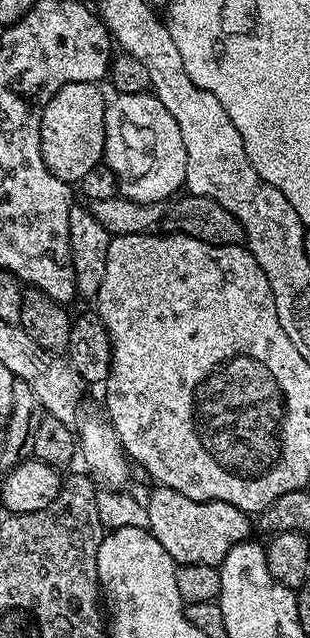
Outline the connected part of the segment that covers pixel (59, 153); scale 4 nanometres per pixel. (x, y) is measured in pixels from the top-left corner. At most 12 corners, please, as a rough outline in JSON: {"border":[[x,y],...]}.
{"border":[[99,83],[61,85],[41,113],[41,157],[75,185],[103,163]]}

